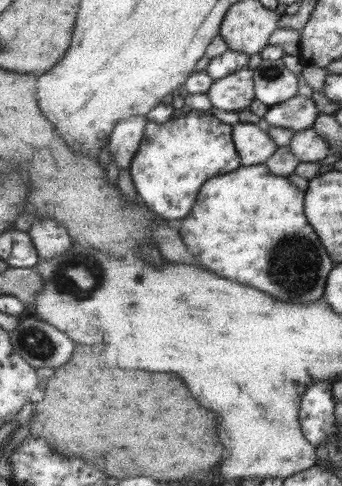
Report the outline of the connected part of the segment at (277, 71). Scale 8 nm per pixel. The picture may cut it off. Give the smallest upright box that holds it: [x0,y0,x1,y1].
[254,59,298,106]

